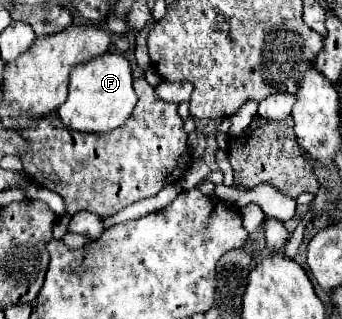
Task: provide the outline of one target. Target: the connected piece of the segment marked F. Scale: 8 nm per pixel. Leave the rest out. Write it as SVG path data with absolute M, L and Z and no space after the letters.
M107 51L87 63L81 63L71 73L69 97L57 109L59 119L65 127L81 133L109 133L121 127L137 105L137 95L133 91L133 75L129 61L121 53Z

